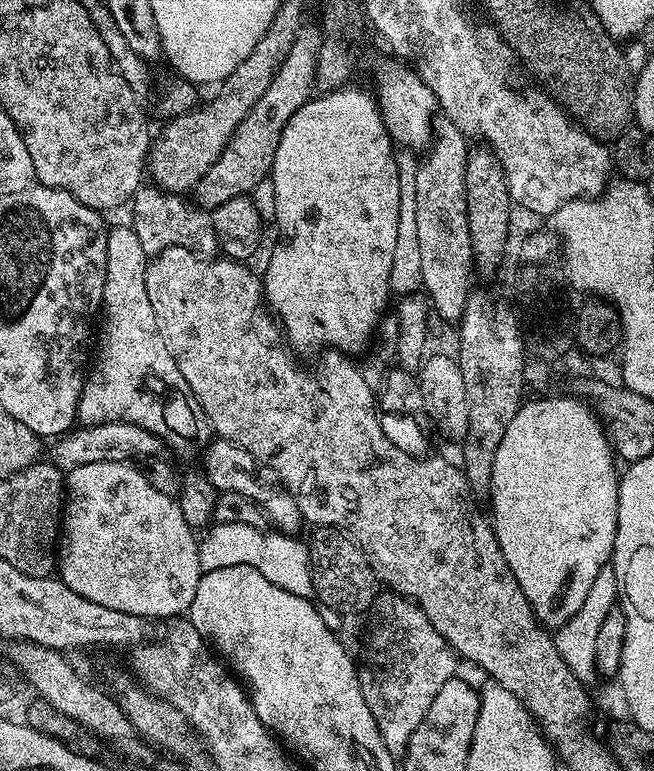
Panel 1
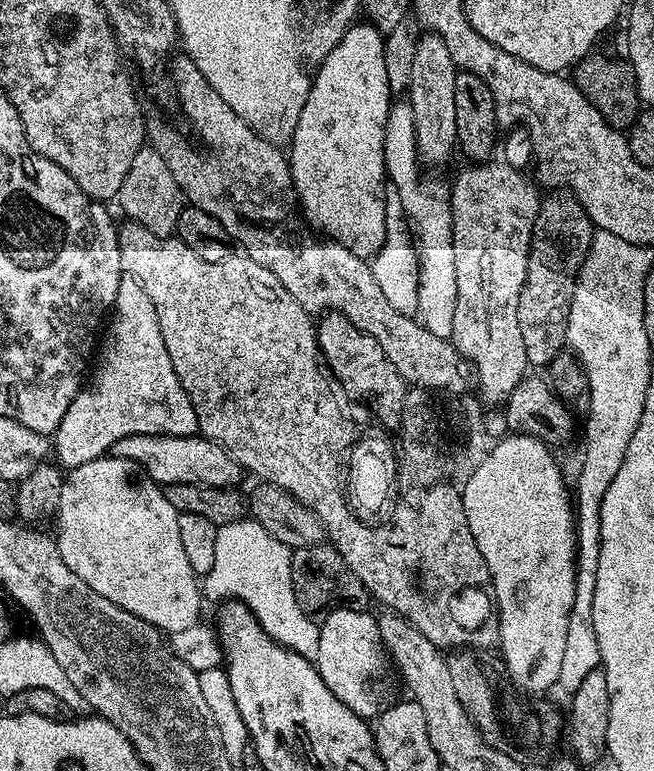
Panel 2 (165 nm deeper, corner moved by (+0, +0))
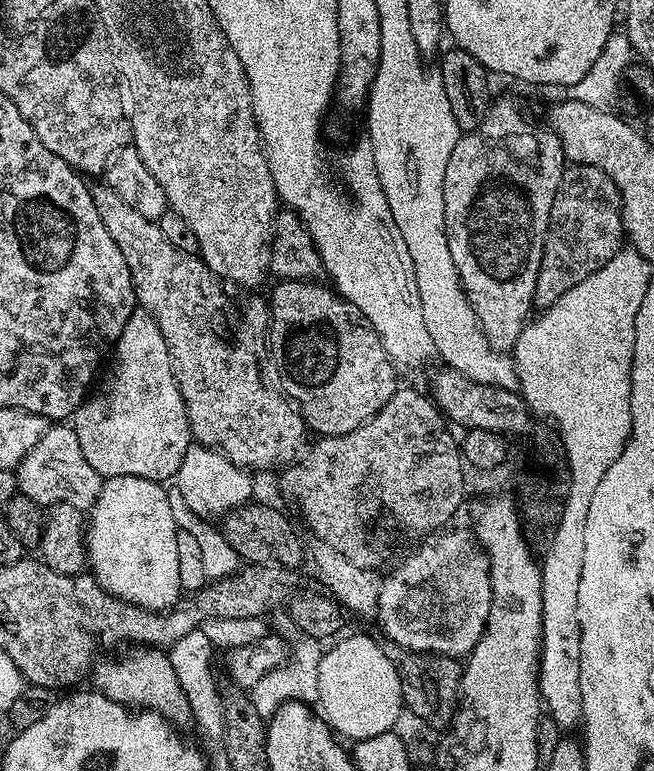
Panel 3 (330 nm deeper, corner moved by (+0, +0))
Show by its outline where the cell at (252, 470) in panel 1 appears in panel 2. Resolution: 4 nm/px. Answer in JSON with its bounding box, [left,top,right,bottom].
[110,430,242,488]

